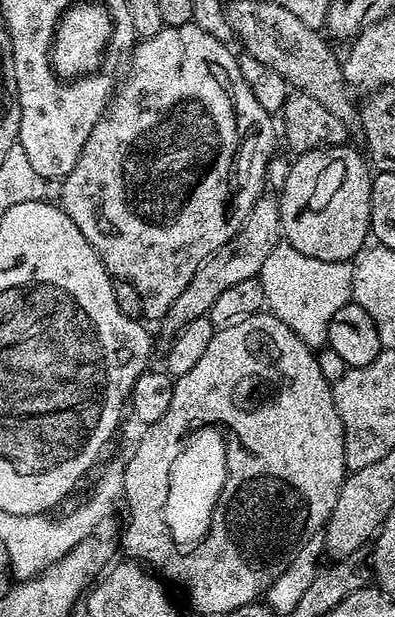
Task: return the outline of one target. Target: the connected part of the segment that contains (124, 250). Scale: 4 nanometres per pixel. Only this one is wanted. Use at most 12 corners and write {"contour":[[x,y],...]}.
{"contour":[[194,21],[136,41],[63,211],[161,320],[277,122]]}

